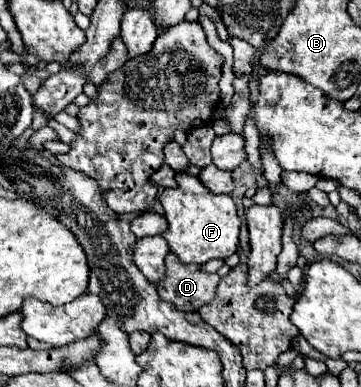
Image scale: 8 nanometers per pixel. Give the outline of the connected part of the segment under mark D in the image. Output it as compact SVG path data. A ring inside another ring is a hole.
M168 254L166 278L158 284L158 296L182 312L196 312L214 298L218 282L218 274L208 274L200 266L186 266Z

